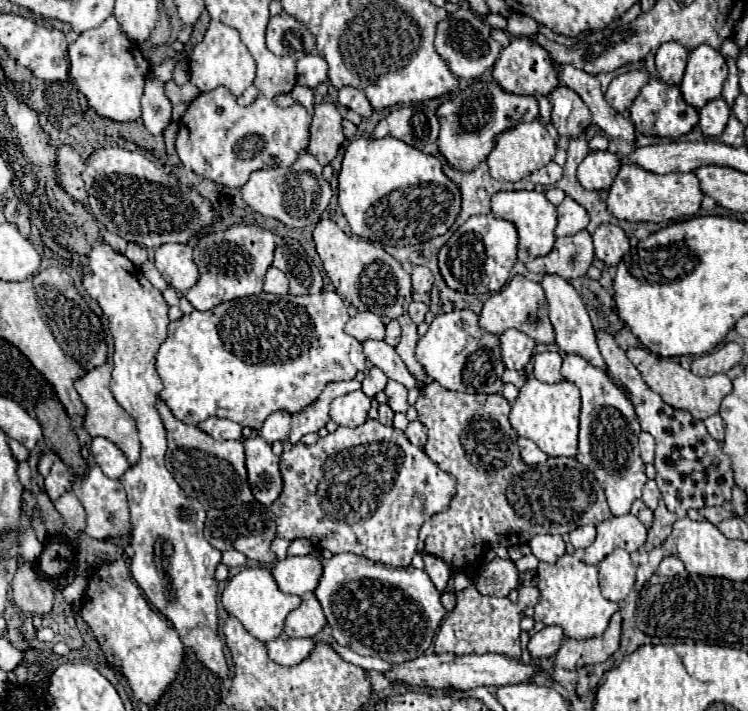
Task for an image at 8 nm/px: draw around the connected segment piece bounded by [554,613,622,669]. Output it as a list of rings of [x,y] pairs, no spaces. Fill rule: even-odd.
[[[614,613],[604,635],[584,639],[584,641],[564,639],[562,647],[556,653],[554,665],[562,667],[562,669],[578,669],[584,665],[594,665],[594,663],[606,661],[618,649],[620,625],[622,625],[622,617],[620,617],[620,613]]]

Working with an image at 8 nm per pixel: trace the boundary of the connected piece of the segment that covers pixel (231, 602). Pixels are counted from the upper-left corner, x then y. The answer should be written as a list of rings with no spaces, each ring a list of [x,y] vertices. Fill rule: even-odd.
[[[242,567],[238,573],[234,573],[222,593],[222,605],[224,609],[234,615],[250,635],[254,635],[260,641],[270,641],[282,635],[284,631],[284,619],[290,611],[294,611],[300,605],[298,595],[286,595],[276,587],[276,581],[272,579],[272,571],[266,567]]]

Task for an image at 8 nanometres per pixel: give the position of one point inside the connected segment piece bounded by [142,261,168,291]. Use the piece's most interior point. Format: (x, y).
(148, 269)

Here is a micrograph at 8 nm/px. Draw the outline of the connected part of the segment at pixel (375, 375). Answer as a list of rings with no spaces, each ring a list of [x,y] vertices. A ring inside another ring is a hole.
[[[372,367],[372,369],[368,369],[368,373],[362,381],[362,391],[368,397],[374,397],[378,391],[384,391],[386,383],[388,383],[388,377],[384,375],[384,371],[380,371],[378,367]]]

